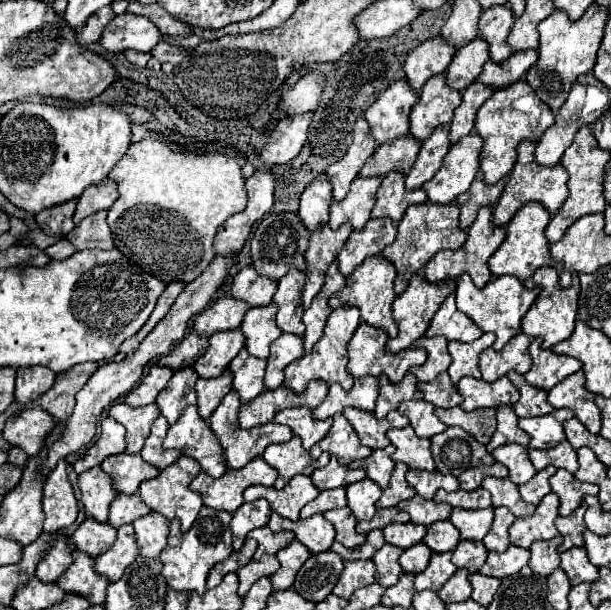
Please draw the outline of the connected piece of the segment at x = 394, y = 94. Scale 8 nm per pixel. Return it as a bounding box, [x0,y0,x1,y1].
[365,80,419,144]

